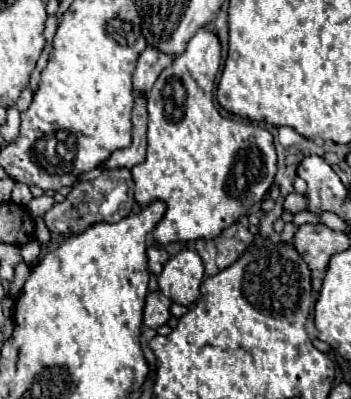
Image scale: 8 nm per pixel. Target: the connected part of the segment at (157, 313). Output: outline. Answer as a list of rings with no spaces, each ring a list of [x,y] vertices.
[[[159,290],[151,292],[147,296],[147,304],[145,304],[145,316],[143,316],[143,324],[157,330],[163,324],[167,324],[167,320],[171,318],[169,314],[169,306],[171,300],[167,300],[167,296],[163,296]]]

